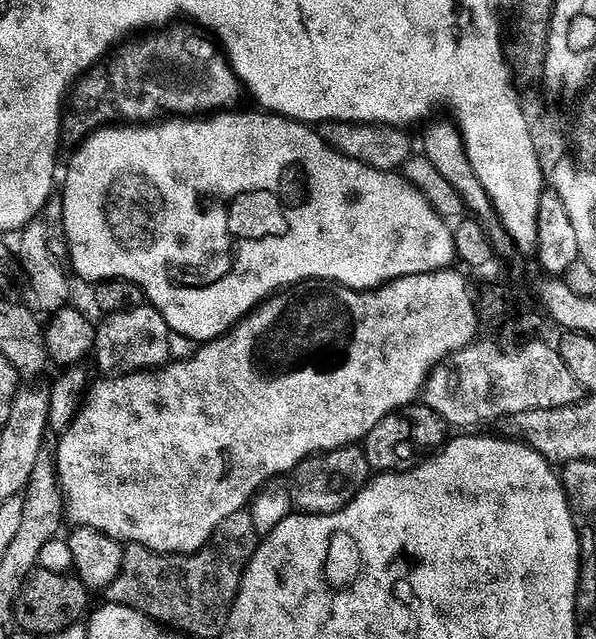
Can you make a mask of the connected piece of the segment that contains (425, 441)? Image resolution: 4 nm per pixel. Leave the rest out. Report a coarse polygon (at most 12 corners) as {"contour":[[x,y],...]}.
{"contour":[[427,406],[392,412],[362,447],[376,474],[419,468],[446,443]]}

